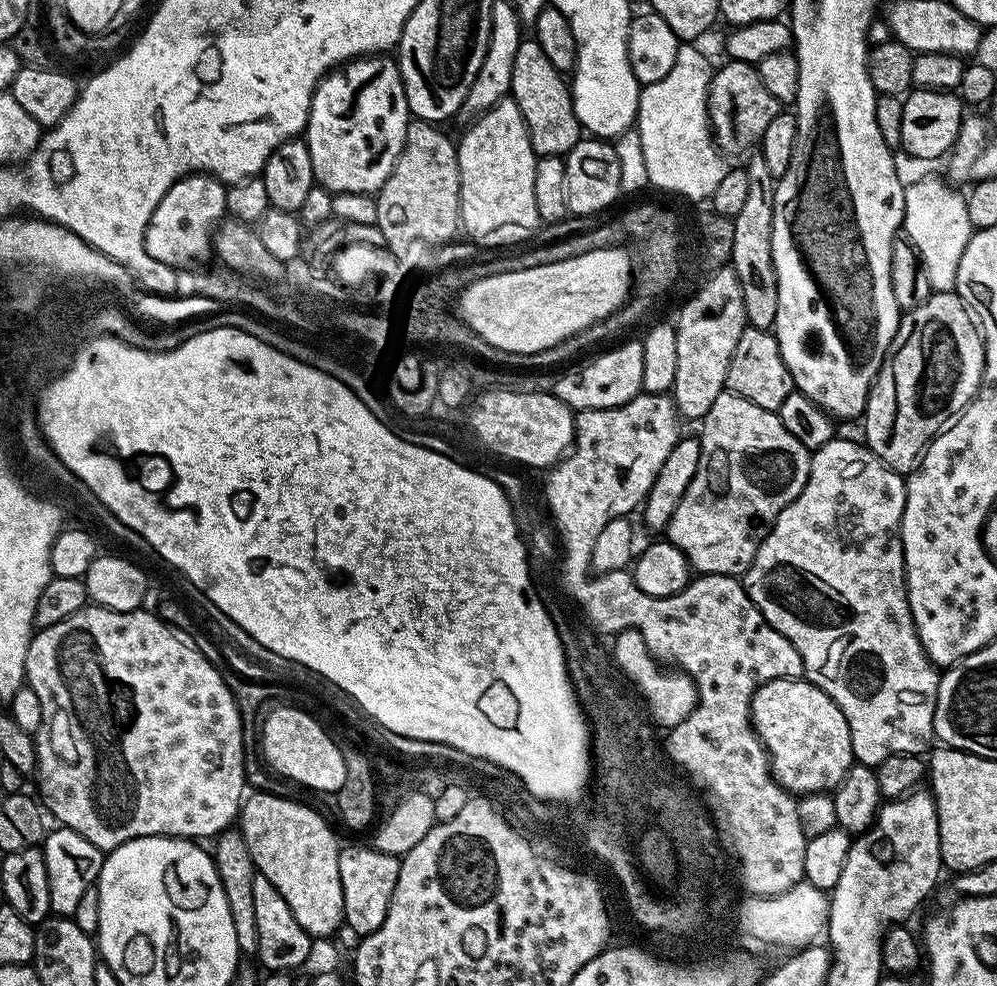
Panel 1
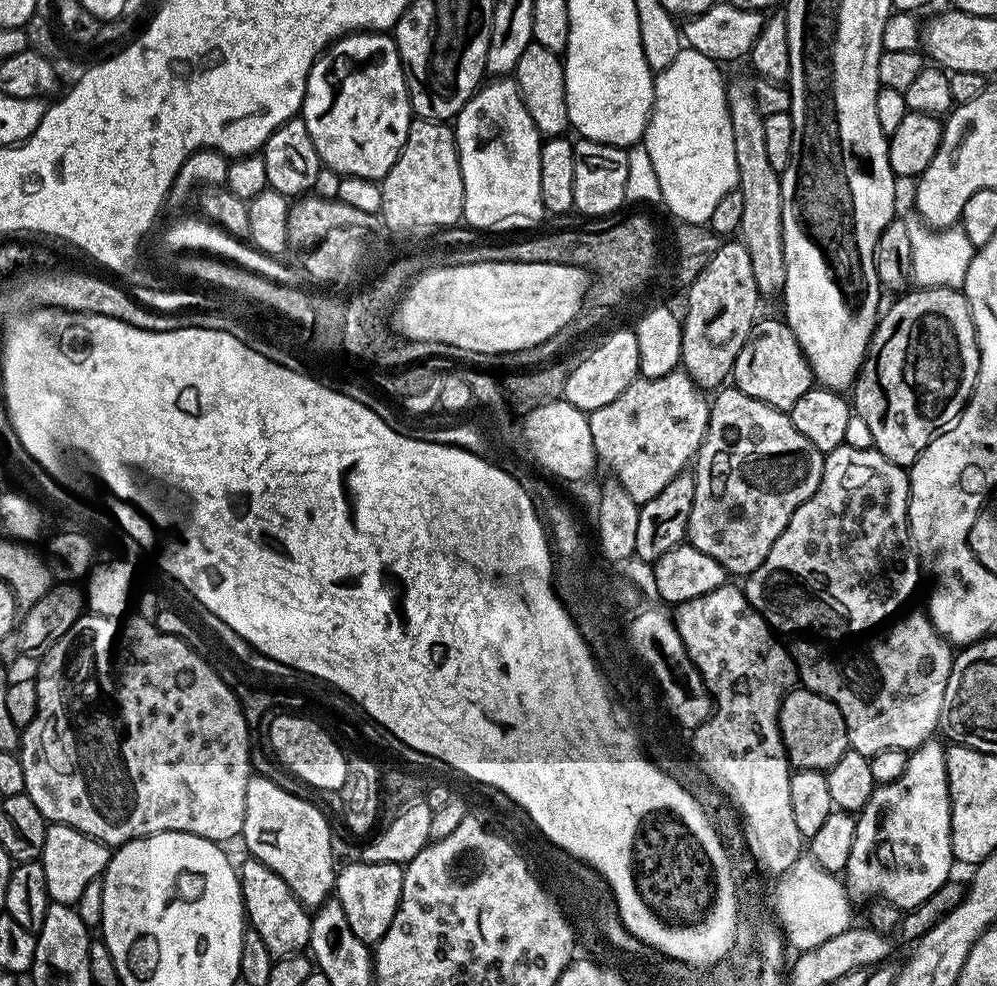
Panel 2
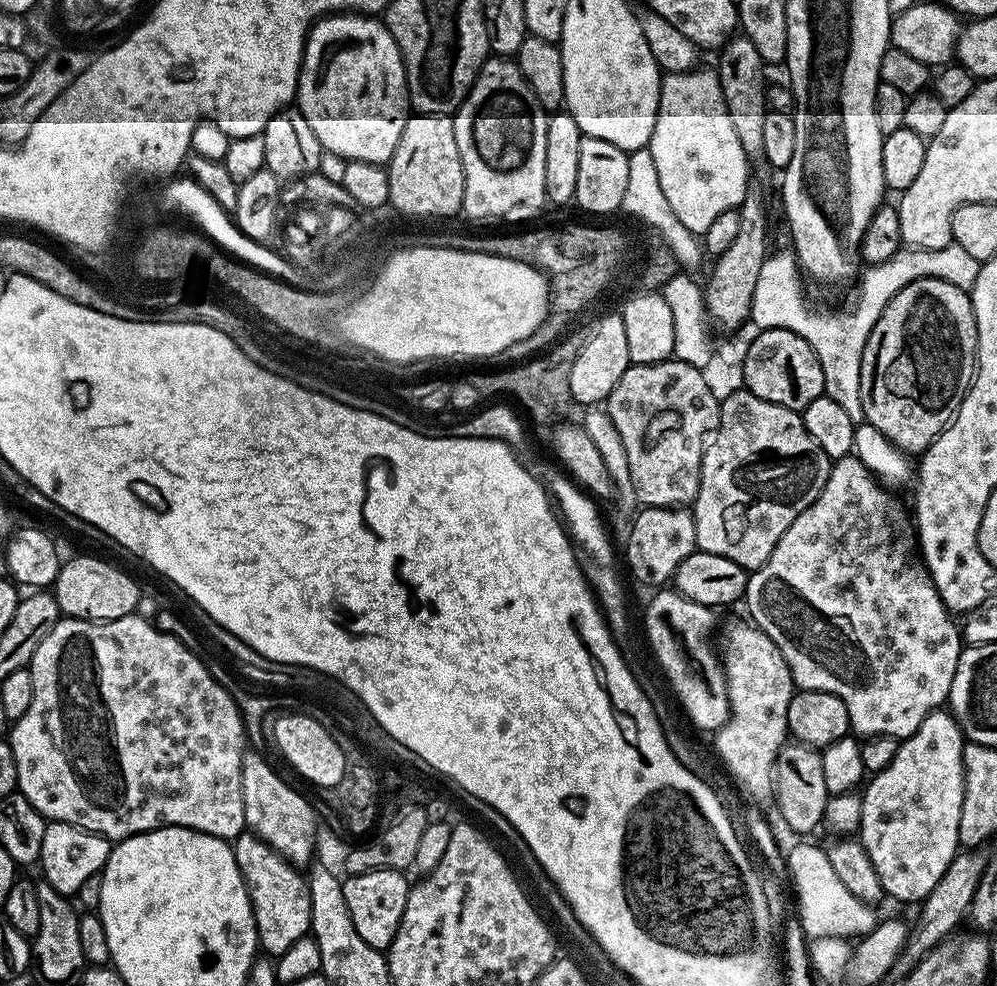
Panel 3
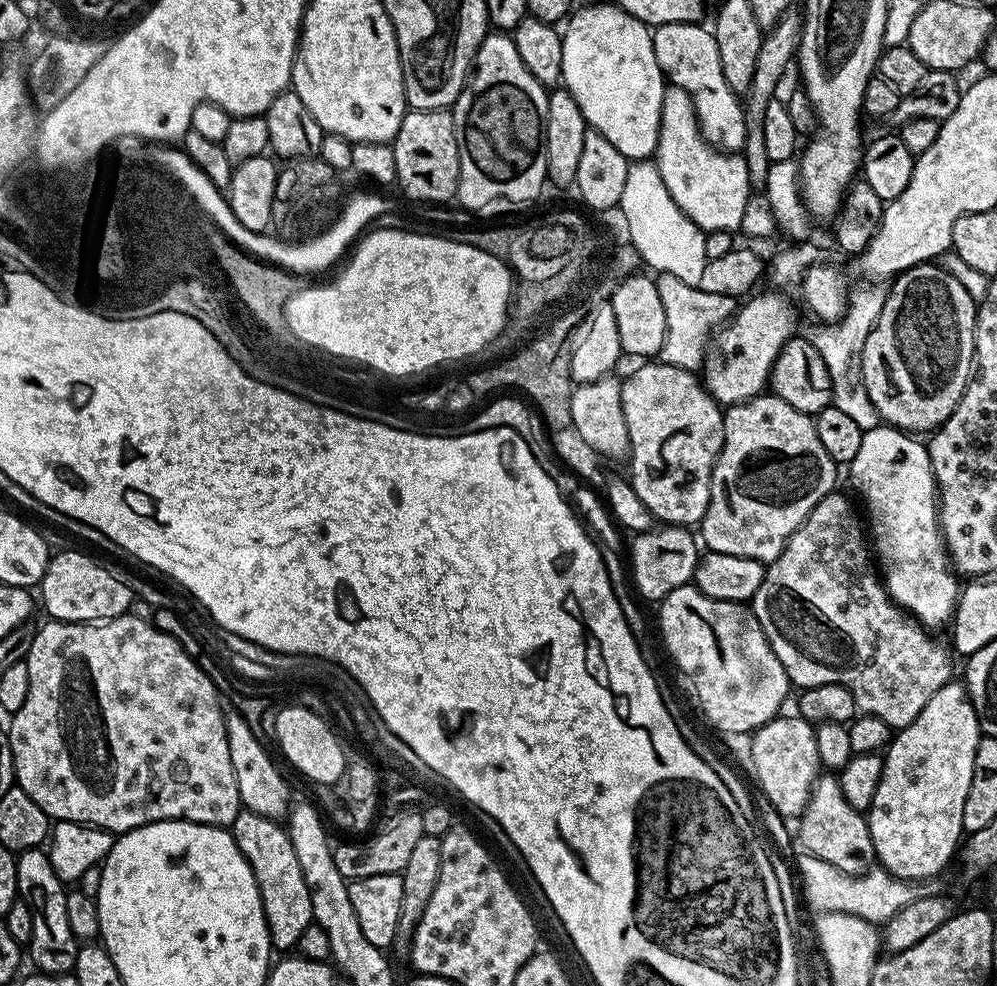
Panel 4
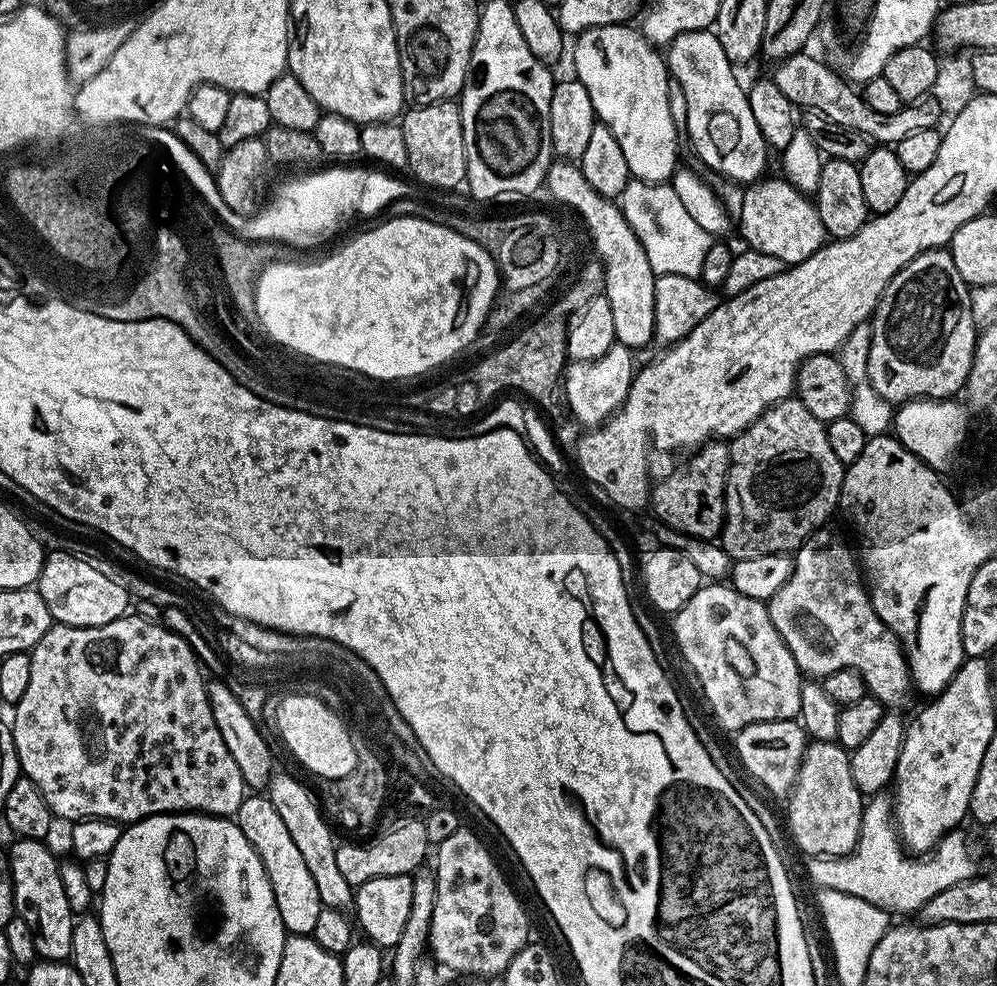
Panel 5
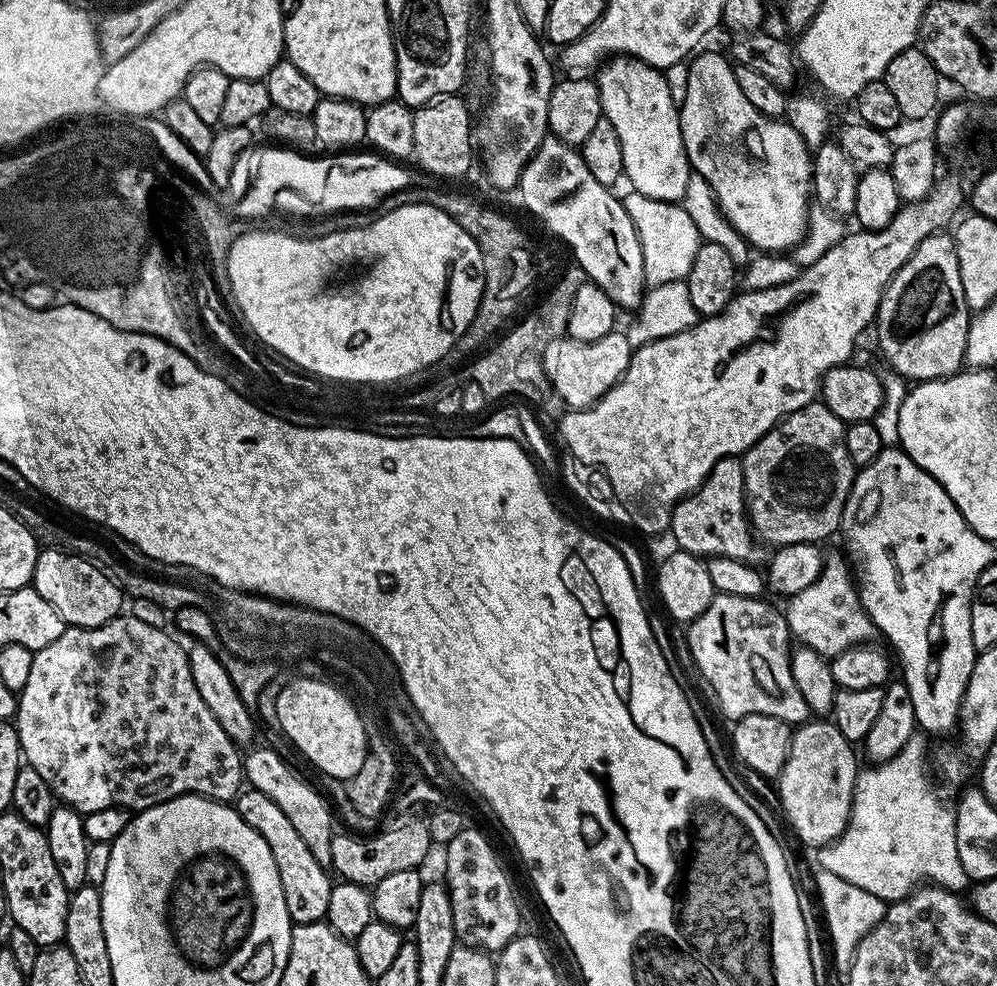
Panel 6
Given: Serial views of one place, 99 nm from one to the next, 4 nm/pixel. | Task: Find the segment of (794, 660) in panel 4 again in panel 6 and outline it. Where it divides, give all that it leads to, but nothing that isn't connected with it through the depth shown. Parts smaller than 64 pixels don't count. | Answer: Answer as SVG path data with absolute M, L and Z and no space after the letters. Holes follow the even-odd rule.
M829 551L825 555L824 568L816 581L806 586L806 590L791 596L786 607L789 633L795 639L797 636L803 647L818 650L818 654L829 658L850 650L856 644L869 643L874 636L874 625L860 601L857 581L853 573L852 576L848 573L849 561L845 553L840 552Z

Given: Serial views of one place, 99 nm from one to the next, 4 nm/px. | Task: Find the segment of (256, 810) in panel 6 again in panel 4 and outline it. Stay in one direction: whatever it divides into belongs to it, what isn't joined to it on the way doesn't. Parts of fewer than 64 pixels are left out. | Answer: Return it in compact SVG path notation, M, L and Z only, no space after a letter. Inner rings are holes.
M242 810L234 818L230 831L238 850L247 858L258 882L273 949L295 949L302 938L302 930L306 930L306 926L310 926L314 921L310 890L306 886L302 866L298 866L298 854L294 854L287 827L279 820L271 820L262 814Z

